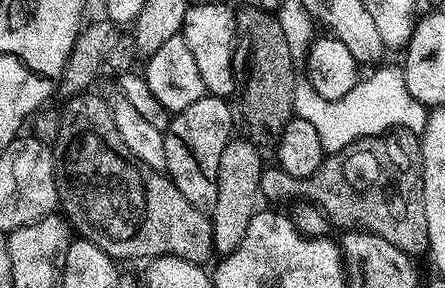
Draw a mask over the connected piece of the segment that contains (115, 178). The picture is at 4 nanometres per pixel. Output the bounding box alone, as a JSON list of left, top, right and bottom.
[53,94,216,264]

